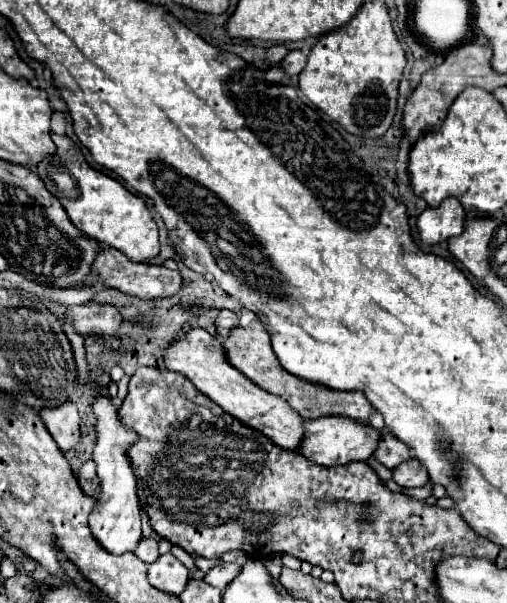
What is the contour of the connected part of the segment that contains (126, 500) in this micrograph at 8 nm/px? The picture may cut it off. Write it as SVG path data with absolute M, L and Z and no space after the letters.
M96 397L92 409L98 421L96 425L98 443L94 447L92 459L96 463L96 473L100 479L102 493L96 499L96 507L92 509L88 523L94 539L100 543L102 549L114 555L124 555L128 551L134 551L142 539L142 531L140 531L142 507L136 495L136 475L134 469L130 469L130 461L126 461L126 449L136 439L136 433L132 433L126 425L120 423L118 409L112 405L110 397Z

